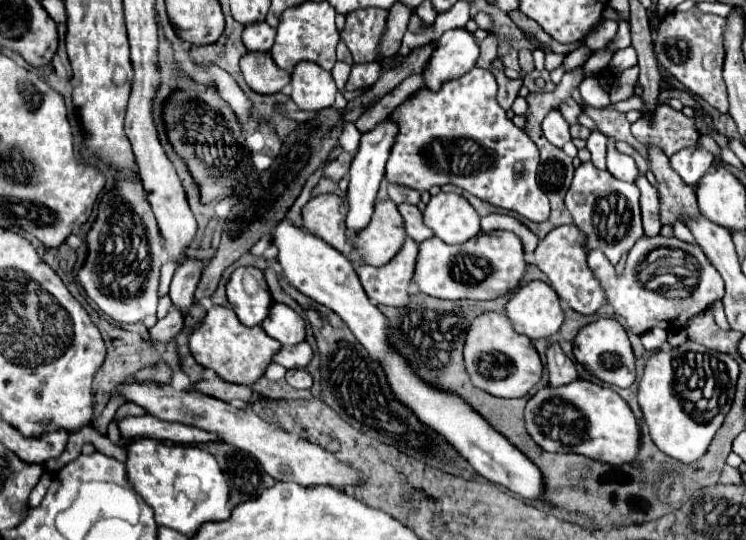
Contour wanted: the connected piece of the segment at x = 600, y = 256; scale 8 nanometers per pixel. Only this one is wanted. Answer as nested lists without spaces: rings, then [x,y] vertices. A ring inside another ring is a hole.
[[[658,235],[658,237],[642,237],[642,239],[638,239],[636,245],[630,249],[622,273],[616,273],[616,267],[612,267],[612,263],[608,261],[608,257],[606,257],[602,251],[594,249],[594,251],[590,251],[590,255],[588,255],[588,265],[590,265],[590,269],[596,273],[596,277],[600,279],[600,283],[602,283],[602,287],[604,287],[604,291],[606,291],[608,303],[614,307],[614,311],[616,311],[618,315],[622,315],[622,317],[628,321],[630,331],[636,333],[636,335],[644,335],[648,329],[658,327],[658,323],[666,323],[666,325],[672,325],[674,329],[682,329],[682,327],[688,323],[690,317],[702,313],[702,311],[704,311],[706,307],[710,307],[716,299],[722,299],[722,297],[724,297],[722,277],[720,277],[720,273],[710,265],[710,261],[706,259],[706,255],[702,253],[702,265],[700,265],[700,259],[694,259],[688,251],[684,251],[684,253],[686,253],[686,255],[690,257],[690,261],[696,265],[694,285],[692,285],[692,293],[690,293],[688,297],[664,297],[664,295],[660,295],[660,293],[656,293],[656,291],[644,289],[644,287],[638,283],[638,277],[636,277],[638,267],[640,267],[642,261],[646,261],[646,257],[648,257],[648,254],[652,250],[659,247],[666,247],[666,245],[682,247],[682,251],[684,251],[684,247],[696,247],[696,245],[684,243],[684,241],[676,239],[676,237],[674,237],[674,241],[672,241],[672,237],[662,237],[662,235]]]

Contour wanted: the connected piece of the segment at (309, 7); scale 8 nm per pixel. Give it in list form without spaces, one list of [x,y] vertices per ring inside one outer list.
[[[304,1],[296,7],[286,9],[276,29],[278,33],[276,33],[274,47],[270,49],[274,63],[282,69],[292,69],[298,61],[314,61],[322,69],[330,71],[336,63],[336,45],[340,41],[334,17],[336,17],[336,11],[328,1],[322,1],[322,3]]]

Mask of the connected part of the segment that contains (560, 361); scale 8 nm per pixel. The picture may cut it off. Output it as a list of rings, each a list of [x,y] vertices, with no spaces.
[[[558,343],[550,345],[546,357],[548,357],[548,373],[550,373],[550,385],[552,387],[568,385],[578,377],[574,361],[564,355],[564,351],[560,349]]]

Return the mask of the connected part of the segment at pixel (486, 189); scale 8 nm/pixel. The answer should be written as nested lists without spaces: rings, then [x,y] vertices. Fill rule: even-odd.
[[[480,67],[470,69],[468,73],[464,73],[454,81],[442,83],[438,91],[432,91],[428,87],[420,87],[418,91],[414,91],[388,117],[388,121],[394,121],[394,125],[398,127],[398,133],[386,163],[386,175],[384,175],[386,183],[416,189],[420,193],[428,191],[432,185],[442,187],[446,183],[452,183],[476,195],[482,201],[488,201],[508,211],[516,211],[530,221],[536,223],[546,221],[550,215],[548,197],[540,191],[536,183],[540,151],[536,143],[512,123],[506,111],[498,105],[496,95],[498,95],[498,83],[494,79],[494,73]]]

